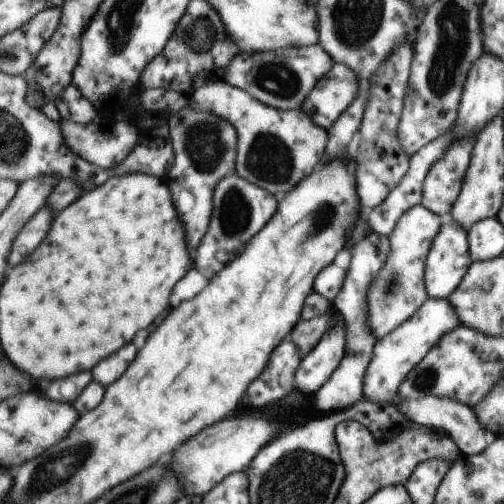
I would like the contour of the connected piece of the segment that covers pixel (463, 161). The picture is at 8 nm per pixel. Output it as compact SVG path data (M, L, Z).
M475 138L456 140L442 160L432 168L418 192L421 206L438 216L450 213L462 189L462 180L470 163Z

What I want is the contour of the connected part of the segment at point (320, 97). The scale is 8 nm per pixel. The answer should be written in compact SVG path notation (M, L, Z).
M334 64L302 102L302 112L322 128L330 128L358 96L358 78L344 64Z

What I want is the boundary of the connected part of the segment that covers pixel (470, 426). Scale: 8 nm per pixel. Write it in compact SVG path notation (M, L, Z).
M426 396L416 400L401 400L398 404L398 408L402 412L406 412L406 419L409 419L412 424L424 426L426 428L435 429L441 427L444 432L448 432L454 442L458 444L458 448L466 454L466 456L472 456L472 454L478 454L482 452L488 442L486 442L486 432L484 428L480 426L476 414L472 412L470 406L458 402L458 400L450 400L450 398L438 398L438 396Z

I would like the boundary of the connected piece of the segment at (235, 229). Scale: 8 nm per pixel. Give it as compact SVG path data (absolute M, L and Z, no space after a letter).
M234 172L222 179L217 184L215 195L213 196L213 217L209 224L209 231L206 232L205 239L202 240L202 248L198 248L198 272L204 278L212 278L218 274L224 266L228 266L240 250L248 244L248 240L258 234L264 224L274 216L276 212L276 198L268 194L266 190L259 188L256 184L242 179Z

